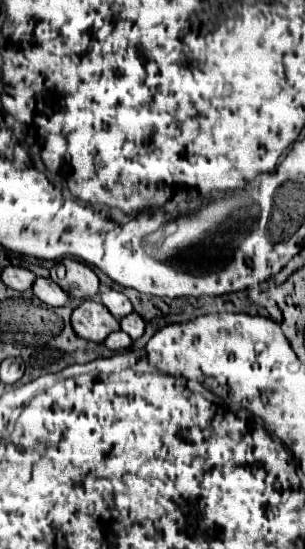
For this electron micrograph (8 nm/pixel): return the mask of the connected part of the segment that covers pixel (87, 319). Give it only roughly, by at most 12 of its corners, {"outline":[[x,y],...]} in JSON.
{"outline":[[95,300],[71,314],[77,336],[103,342],[119,320]]}

